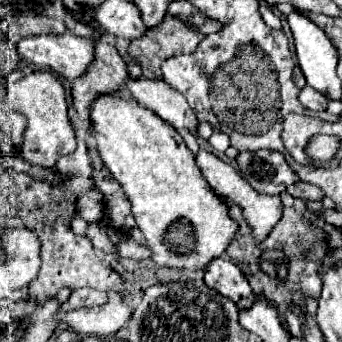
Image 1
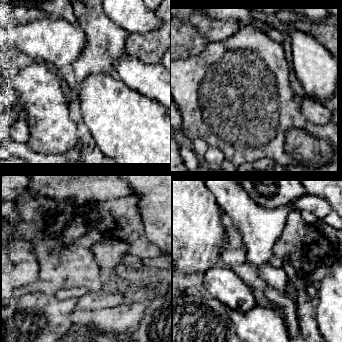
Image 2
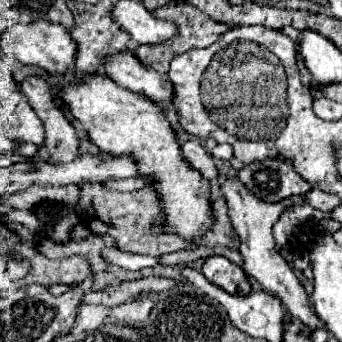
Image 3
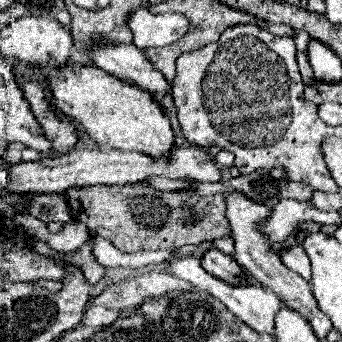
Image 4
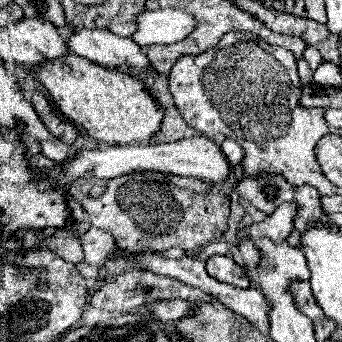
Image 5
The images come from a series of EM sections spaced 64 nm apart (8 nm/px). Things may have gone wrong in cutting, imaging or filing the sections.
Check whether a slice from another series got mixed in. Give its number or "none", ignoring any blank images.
none

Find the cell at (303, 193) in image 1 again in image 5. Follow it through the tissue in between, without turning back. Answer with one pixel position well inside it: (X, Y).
(331, 204)

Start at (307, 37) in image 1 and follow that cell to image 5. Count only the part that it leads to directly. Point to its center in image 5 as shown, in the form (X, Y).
(329, 76)

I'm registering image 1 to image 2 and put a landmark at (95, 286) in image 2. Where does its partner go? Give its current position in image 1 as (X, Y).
(93, 282)

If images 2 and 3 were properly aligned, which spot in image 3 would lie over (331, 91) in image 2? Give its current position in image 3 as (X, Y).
(337, 82)

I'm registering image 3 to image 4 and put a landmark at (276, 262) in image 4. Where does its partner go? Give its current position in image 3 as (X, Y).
(277, 263)

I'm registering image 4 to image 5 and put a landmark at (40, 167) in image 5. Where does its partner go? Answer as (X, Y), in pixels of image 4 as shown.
(35, 164)

